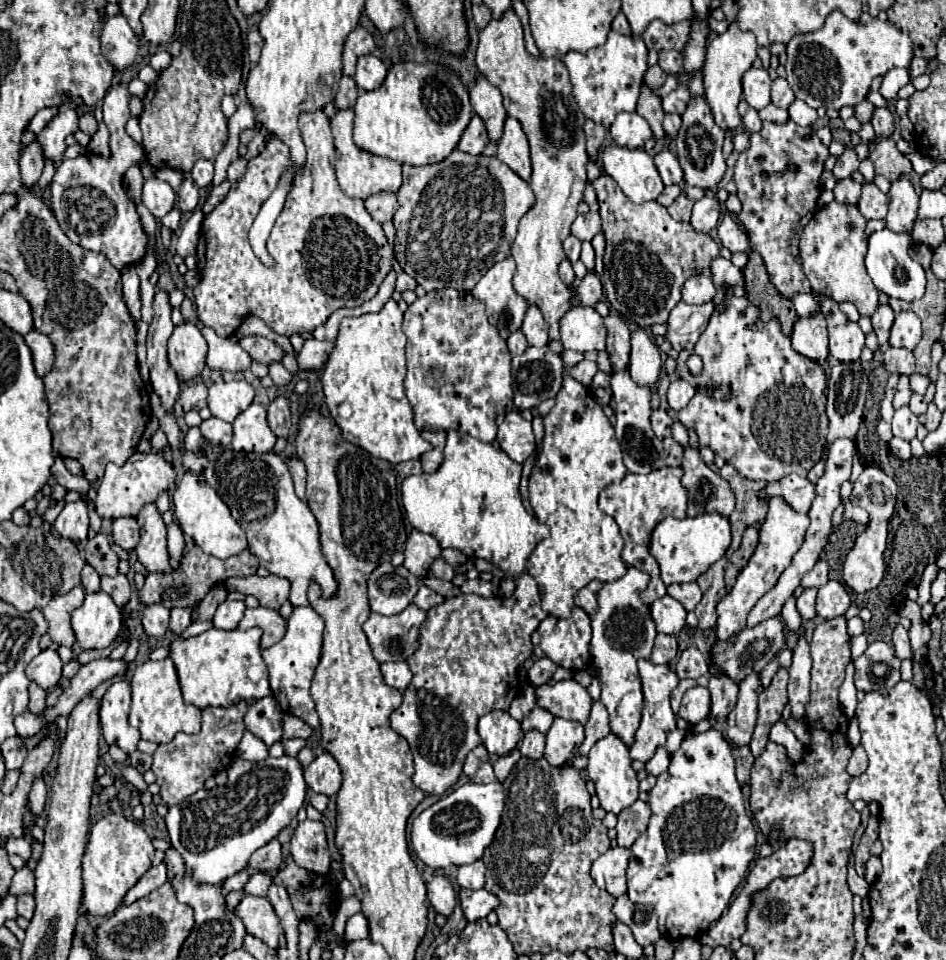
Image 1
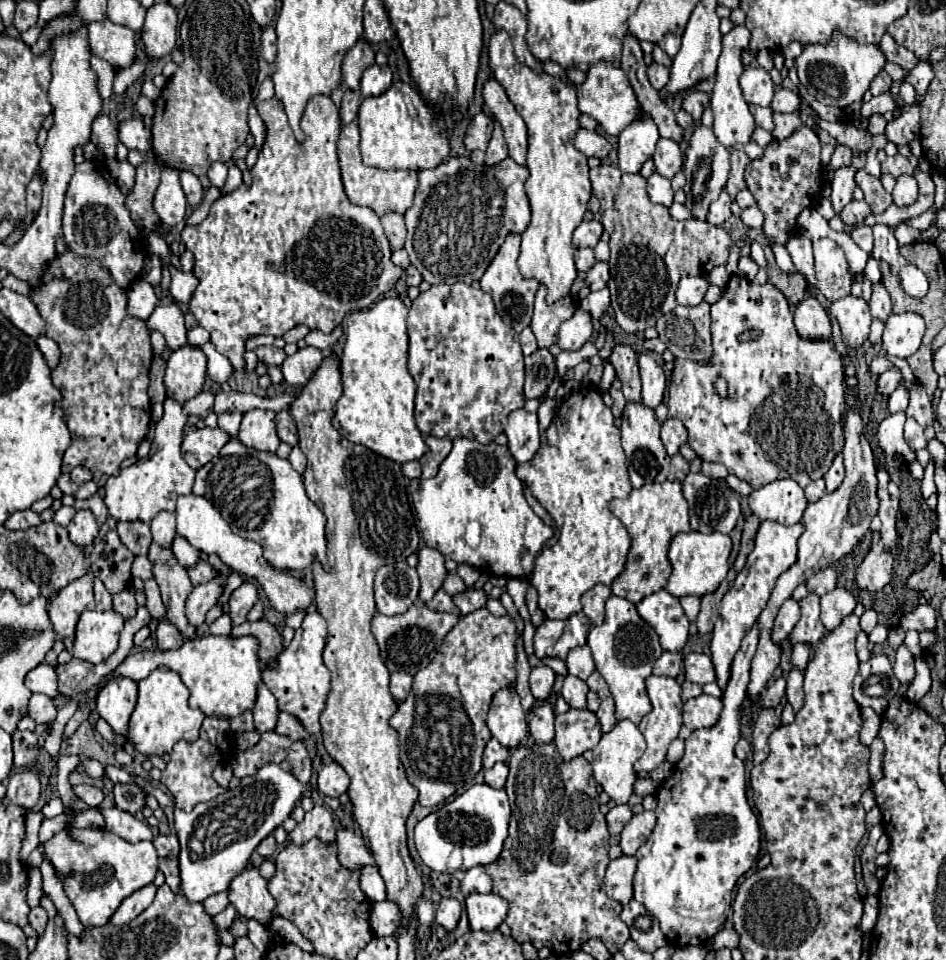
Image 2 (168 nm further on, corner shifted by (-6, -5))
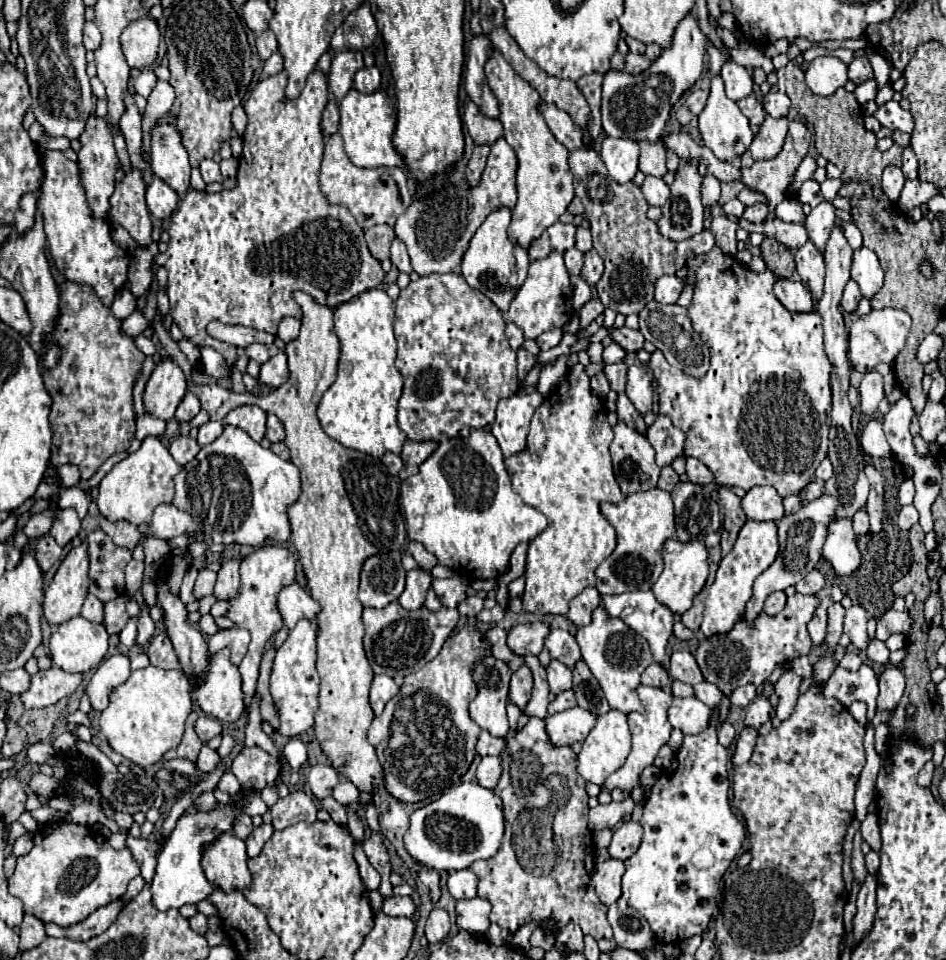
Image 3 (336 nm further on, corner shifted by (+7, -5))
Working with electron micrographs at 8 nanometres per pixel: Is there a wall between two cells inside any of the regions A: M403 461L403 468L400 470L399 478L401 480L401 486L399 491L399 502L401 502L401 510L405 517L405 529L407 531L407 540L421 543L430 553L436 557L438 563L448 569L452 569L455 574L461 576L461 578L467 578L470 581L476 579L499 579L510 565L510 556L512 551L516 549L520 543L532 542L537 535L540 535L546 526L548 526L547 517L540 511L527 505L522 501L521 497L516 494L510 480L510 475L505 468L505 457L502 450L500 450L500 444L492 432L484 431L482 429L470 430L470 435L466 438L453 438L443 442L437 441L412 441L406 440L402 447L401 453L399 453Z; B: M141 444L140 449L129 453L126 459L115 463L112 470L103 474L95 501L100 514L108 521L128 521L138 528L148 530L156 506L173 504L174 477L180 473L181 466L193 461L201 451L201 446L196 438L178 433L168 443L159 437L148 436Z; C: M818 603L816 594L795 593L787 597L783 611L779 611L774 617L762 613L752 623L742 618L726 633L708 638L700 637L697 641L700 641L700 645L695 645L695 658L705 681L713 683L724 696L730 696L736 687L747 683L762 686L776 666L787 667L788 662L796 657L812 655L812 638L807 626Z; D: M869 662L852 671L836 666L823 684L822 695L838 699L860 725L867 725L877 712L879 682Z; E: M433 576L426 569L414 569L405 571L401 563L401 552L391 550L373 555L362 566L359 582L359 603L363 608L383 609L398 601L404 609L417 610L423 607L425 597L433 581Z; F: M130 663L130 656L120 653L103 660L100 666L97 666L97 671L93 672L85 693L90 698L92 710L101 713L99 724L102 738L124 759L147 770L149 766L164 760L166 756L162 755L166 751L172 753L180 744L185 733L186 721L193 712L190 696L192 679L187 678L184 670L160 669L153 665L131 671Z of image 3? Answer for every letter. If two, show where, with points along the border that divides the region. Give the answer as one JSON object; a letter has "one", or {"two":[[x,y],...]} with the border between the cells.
{"A":{"two":[[439,442],[433,452],[418,468],[418,471],[412,476],[401,480]]},"B":{"two":[[168,443],[169,454],[180,466]]},"C":"one","D":{"two":[[846,707],[852,702],[860,700],[866,706],[867,721]]},"E":{"two":[[407,571],[404,577],[403,590],[397,597],[397,600]]},"F":{"two":[[131,671],[127,678],[109,695],[109,702],[101,713]]}}

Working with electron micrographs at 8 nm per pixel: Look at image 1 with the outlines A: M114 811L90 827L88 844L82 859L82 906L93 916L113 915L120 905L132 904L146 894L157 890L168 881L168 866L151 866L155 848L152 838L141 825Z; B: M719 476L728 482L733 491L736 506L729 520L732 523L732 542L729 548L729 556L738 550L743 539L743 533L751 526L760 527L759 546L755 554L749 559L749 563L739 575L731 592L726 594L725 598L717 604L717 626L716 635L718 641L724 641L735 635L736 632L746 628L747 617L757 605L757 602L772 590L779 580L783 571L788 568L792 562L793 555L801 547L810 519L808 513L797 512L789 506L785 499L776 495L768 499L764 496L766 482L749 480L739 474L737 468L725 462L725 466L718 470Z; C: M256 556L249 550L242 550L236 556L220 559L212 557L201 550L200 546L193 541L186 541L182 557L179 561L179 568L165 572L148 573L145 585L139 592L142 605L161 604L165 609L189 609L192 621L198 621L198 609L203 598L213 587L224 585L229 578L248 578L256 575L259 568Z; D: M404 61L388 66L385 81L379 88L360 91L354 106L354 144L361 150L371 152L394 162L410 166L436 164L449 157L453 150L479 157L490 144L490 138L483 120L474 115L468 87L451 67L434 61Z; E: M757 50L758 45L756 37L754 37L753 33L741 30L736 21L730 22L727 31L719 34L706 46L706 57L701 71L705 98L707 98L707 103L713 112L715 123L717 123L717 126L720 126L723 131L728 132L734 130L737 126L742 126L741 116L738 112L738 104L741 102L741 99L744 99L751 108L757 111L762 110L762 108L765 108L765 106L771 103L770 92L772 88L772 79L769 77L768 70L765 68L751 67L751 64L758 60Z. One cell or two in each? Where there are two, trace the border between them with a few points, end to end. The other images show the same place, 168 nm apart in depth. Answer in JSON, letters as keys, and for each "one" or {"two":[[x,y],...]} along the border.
{"A":{"two":[[152,866],[124,895],[123,903]]},"B":{"two":[[769,499],[766,518],[760,527]]},"C":"one","D":{"two":[[473,114],[460,136],[455,146],[456,148]]},"E":{"two":[[751,67],[741,79],[742,98]]}}

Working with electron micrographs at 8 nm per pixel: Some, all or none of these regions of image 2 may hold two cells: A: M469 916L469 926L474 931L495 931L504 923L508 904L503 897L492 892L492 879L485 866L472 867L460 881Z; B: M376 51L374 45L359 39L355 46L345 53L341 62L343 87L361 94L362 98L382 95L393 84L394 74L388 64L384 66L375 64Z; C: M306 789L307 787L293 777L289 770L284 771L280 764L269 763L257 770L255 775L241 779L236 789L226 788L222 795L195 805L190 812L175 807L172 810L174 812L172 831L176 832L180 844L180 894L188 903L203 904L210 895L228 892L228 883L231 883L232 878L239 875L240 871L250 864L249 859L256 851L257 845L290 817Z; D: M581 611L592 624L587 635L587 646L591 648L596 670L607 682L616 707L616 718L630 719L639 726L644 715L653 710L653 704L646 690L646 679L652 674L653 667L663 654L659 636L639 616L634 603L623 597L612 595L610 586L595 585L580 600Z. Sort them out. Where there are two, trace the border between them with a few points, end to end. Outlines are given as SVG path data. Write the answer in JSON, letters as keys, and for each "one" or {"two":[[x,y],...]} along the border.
{"A":{"two":[[492,892],[471,892],[465,895]]},"B":{"two":[[374,64],[371,64],[361,75],[359,81],[360,93]]},"C":"one","D":{"two":[[611,593],[604,604],[602,622],[599,625],[592,626]]}}

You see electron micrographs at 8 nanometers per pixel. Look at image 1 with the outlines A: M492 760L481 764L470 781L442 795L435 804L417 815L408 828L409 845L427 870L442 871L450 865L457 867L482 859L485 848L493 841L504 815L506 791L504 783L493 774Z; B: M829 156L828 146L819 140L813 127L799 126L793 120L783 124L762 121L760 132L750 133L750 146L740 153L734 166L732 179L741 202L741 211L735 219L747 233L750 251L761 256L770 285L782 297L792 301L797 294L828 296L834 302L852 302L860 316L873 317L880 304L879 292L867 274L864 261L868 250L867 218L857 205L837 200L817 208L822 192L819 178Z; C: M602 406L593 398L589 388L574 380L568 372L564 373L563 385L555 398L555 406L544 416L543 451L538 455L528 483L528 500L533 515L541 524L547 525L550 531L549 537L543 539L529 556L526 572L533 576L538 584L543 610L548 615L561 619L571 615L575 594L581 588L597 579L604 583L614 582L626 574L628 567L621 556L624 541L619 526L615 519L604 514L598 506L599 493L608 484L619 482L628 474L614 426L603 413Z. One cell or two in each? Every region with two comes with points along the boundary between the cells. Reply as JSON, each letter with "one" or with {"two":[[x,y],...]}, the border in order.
{"A":{"two":[[496,780],[486,783],[469,781]]},"B":{"two":[[817,208],[802,228],[798,242],[802,272],[810,283],[813,293]]},"C":"one"}

